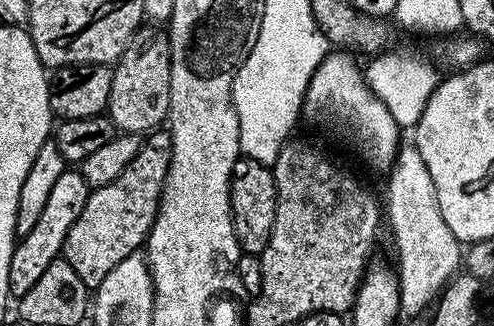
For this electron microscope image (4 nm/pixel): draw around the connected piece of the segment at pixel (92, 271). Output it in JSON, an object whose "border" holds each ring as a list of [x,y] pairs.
{"border":[[[158,128],[142,141],[139,152],[111,184],[103,184],[90,189],[89,199],[79,212],[79,220],[71,224],[71,232],[67,232],[67,240],[63,240],[61,257],[67,260],[67,264],[79,276],[79,280],[84,286],[95,288],[115,268],[115,264],[127,260],[127,256],[138,253],[146,245],[149,233],[153,227],[154,220],[157,219],[157,210],[161,207],[161,193],[167,180],[167,172],[171,168],[171,156],[173,155],[173,135],[168,129]]]}

